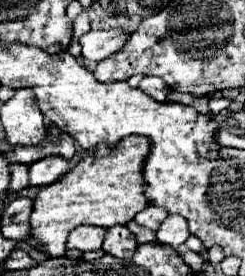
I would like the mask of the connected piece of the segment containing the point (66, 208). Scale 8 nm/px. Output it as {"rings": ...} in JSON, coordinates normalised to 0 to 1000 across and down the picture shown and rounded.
{"rings":[[[518,496],[494,518],[478,518],[478,533],[445,547],[445,562],[339,569],[298,612],[282,612],[257,634],[257,649],[224,656],[200,678],[167,678],[127,772],[127,859],[143,859],[167,880],[176,909],[192,909],[208,931],[249,931],[265,924],[273,851],[306,822],[355,808],[355,757],[371,772],[363,815],[429,830],[461,815],[518,815],[576,757],[608,743],[608,721],[592,721],[592,678],[576,649],[592,562],[608,562],[608,504]]]}

